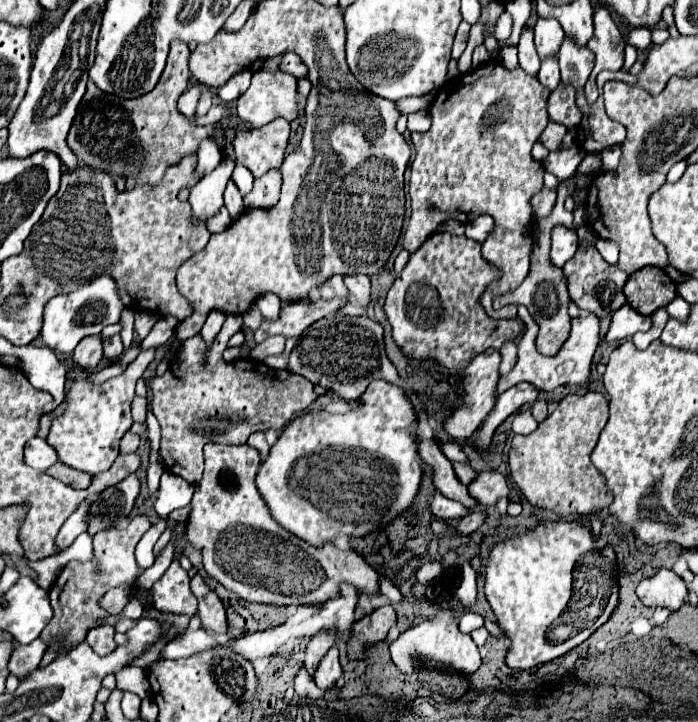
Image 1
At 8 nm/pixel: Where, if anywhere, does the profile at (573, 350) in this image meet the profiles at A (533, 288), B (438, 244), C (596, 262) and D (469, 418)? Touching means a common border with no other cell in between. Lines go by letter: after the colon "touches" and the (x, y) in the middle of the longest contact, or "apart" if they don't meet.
A: touches (538, 331)
B: touches (524, 326)
C: touches (593, 313)
D: touches (498, 384)

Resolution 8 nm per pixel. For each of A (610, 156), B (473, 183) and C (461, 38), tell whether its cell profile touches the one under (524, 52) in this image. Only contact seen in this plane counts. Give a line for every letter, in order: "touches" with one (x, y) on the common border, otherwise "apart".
A: apart
B: touches (525, 72)
C: apart

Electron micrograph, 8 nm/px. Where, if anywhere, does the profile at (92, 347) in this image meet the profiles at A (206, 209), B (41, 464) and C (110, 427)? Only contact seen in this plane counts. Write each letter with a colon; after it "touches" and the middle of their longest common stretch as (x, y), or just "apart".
A: apart
B: apart
C: touches (83, 368)

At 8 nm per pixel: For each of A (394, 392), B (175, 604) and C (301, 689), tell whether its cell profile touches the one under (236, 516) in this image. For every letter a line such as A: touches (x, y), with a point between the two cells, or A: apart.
A: touches (276, 521)
B: apart
C: apart

